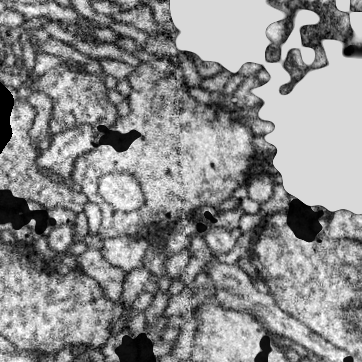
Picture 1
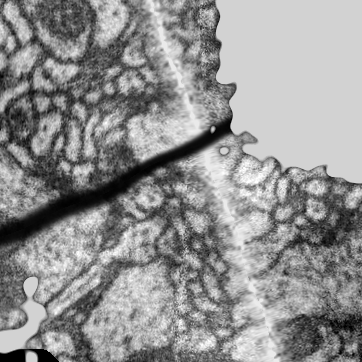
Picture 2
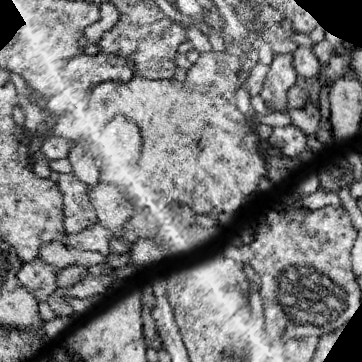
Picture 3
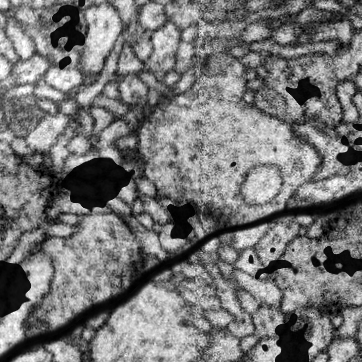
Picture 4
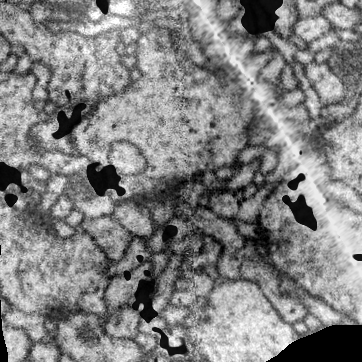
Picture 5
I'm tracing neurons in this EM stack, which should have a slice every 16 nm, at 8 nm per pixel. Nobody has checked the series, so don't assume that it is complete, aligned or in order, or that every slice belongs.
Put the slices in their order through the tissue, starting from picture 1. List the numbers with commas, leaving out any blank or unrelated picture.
1, 2, 3, 4, 5

